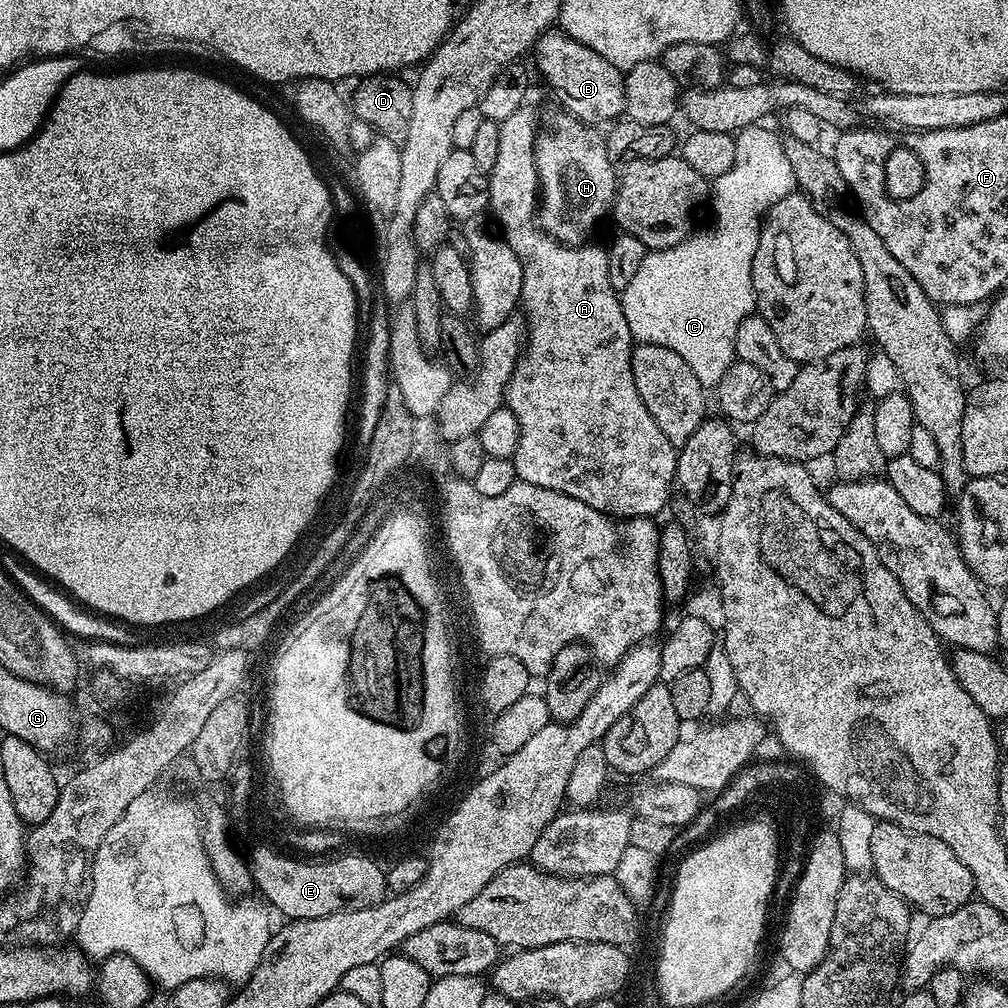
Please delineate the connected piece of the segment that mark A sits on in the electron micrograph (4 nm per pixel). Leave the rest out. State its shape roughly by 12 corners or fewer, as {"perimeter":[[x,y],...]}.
{"perimeter":[[536,112],[488,207],[522,262],[517,481],[659,517],[677,445],[634,386],[608,248],[538,223]]}

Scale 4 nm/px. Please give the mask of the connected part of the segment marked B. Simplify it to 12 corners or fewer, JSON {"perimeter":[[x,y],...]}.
{"perimeter":[[563,30],[541,33],[536,68],[565,113],[624,116],[624,72]]}

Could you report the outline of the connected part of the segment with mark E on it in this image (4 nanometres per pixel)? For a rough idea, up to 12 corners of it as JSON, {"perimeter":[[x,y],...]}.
{"perimeter":[[250,855],[255,891],[288,920],[385,899],[377,862]]}

